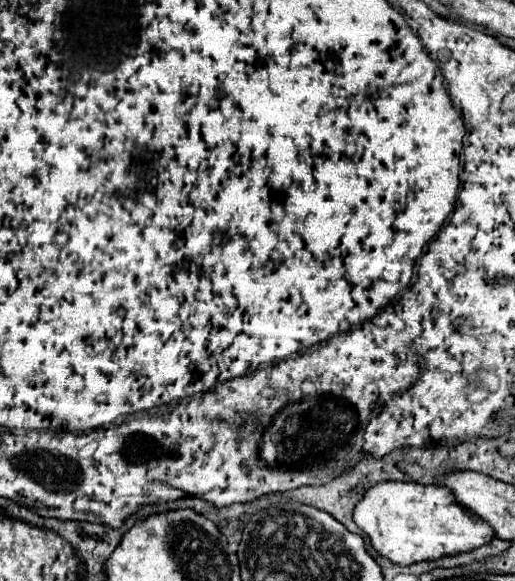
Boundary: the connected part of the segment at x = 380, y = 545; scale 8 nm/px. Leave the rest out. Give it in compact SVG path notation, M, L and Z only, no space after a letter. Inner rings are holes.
M379 483L357 503L353 517L359 529L369 535L375 551L397 565L467 553L487 545L495 537L489 525L479 525L479 517L467 511L467 507L461 507L455 495L441 485Z

